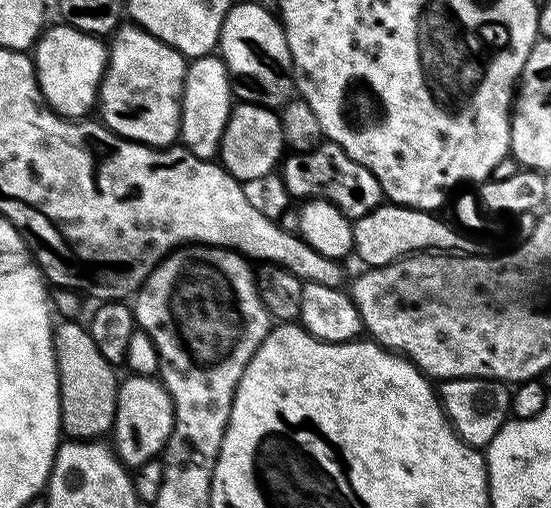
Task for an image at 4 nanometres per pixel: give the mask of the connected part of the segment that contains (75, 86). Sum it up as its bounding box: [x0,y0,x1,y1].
[30,24,108,120]

